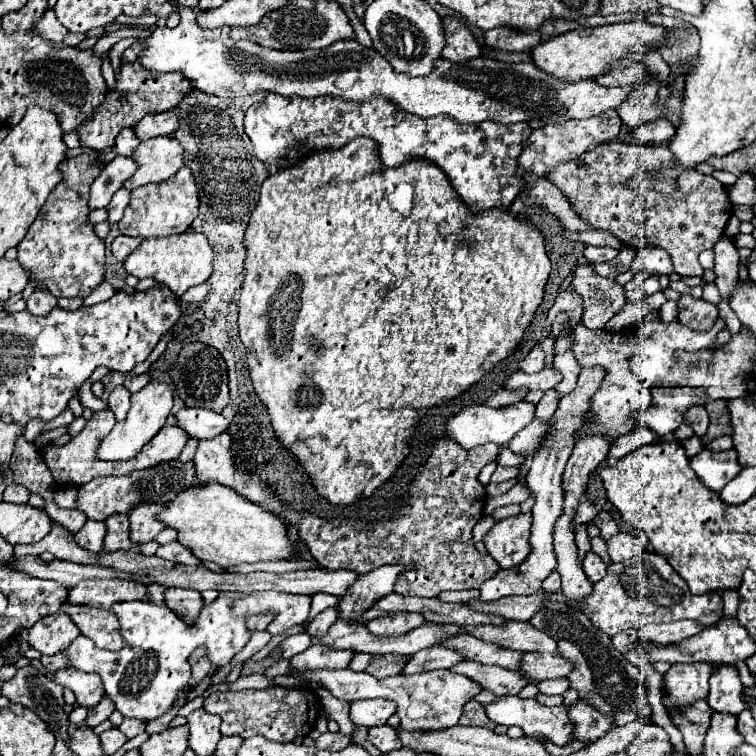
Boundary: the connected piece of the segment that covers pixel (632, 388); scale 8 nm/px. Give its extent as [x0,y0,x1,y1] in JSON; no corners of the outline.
[552,318,726,442]

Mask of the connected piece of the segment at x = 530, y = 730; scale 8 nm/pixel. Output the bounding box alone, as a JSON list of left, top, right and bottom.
[484,696,572,746]

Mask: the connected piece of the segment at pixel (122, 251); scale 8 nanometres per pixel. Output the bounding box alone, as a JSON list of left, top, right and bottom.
[112,236,142,262]

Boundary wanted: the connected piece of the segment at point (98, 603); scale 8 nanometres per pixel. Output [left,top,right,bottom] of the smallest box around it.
[68,578,146,608]

